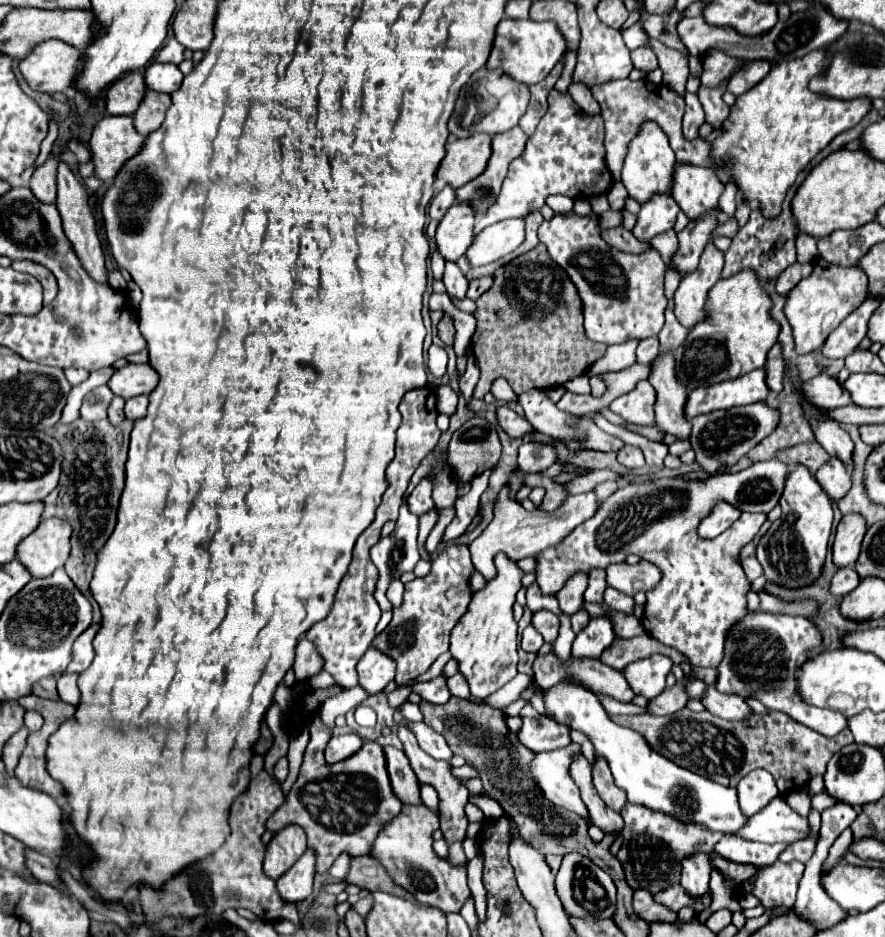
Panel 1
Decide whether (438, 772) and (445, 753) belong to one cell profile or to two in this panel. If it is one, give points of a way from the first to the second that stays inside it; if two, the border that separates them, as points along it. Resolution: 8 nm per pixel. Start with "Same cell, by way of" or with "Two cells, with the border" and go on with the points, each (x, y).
Two cells, with the border (401, 724), (410, 728), (415, 734), (421, 749), (427, 755), (430, 755), (433, 759), (448, 762)

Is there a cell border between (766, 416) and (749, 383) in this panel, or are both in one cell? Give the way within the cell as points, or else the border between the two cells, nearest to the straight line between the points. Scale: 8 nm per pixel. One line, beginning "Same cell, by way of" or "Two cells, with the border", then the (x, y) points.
Two cells, with the border (691, 422), (696, 416), (706, 415), (708, 412), (727, 410), (732, 409), (733, 407), (742, 407), (745, 405), (751, 405), (751, 403), (765, 401)

